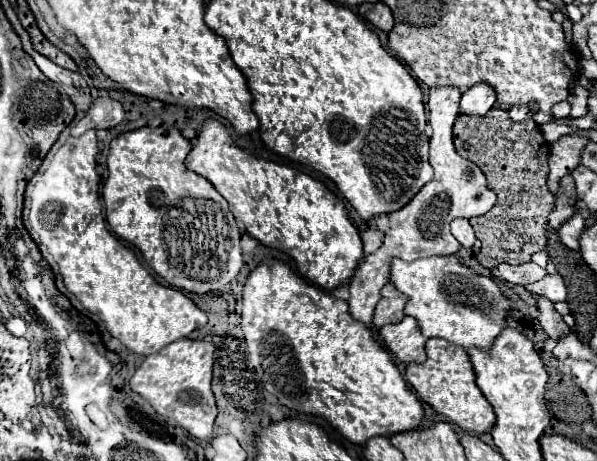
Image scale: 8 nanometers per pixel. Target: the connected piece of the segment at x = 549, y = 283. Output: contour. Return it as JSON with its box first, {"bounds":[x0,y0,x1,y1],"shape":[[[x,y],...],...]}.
{"bounds":[525,274,567,302],"shape":[[[559,274],[545,276],[543,280],[525,286],[525,290],[531,292],[531,294],[535,294],[535,296],[545,296],[551,302],[563,302],[565,300],[565,294],[567,294],[565,292],[565,284],[563,284],[563,278]]]}

